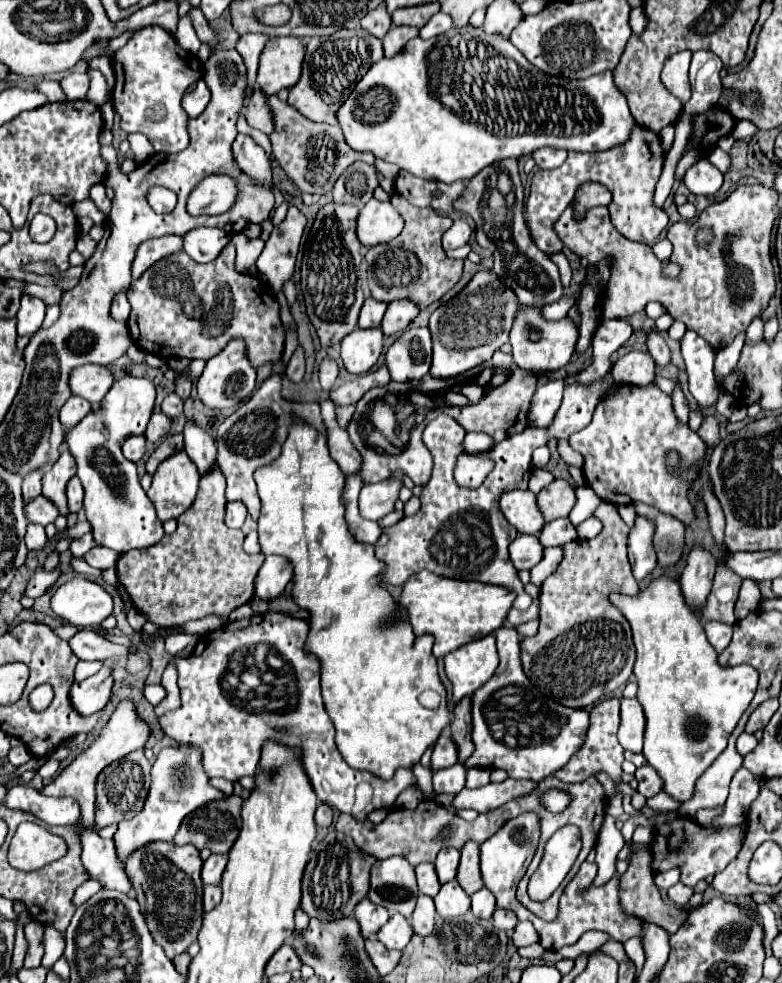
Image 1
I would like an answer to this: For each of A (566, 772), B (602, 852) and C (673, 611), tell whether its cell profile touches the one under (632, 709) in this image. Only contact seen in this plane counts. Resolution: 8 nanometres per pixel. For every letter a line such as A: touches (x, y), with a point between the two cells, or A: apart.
A: touches (618, 727)
B: apart
C: touches (644, 722)

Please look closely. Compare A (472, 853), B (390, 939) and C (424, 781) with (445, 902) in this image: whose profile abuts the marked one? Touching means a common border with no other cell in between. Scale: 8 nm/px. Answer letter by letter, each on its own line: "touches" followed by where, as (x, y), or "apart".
A: touches (462, 887)
B: apart
C: apart

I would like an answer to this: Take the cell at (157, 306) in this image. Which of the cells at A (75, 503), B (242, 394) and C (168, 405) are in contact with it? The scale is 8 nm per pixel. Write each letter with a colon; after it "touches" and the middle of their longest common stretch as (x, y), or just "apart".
A: apart
B: touches (246, 350)
C: apart

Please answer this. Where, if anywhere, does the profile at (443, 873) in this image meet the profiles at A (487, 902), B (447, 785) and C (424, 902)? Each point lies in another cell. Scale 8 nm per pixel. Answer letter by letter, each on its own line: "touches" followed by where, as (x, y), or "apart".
A: apart
B: apart
C: apart

